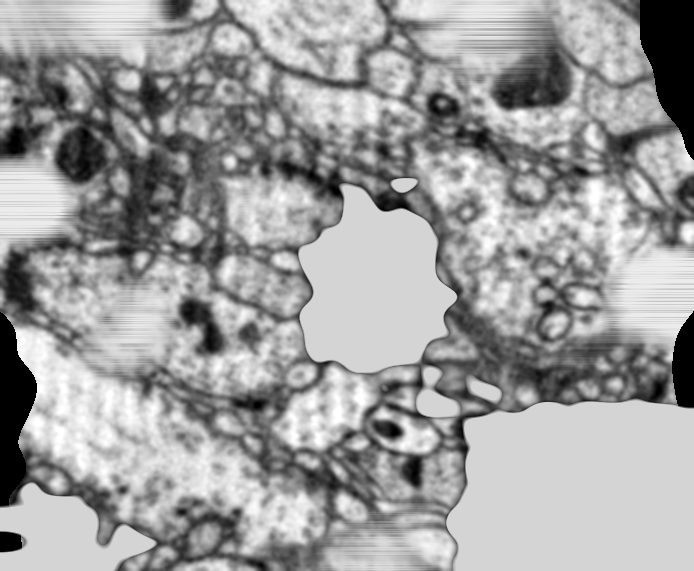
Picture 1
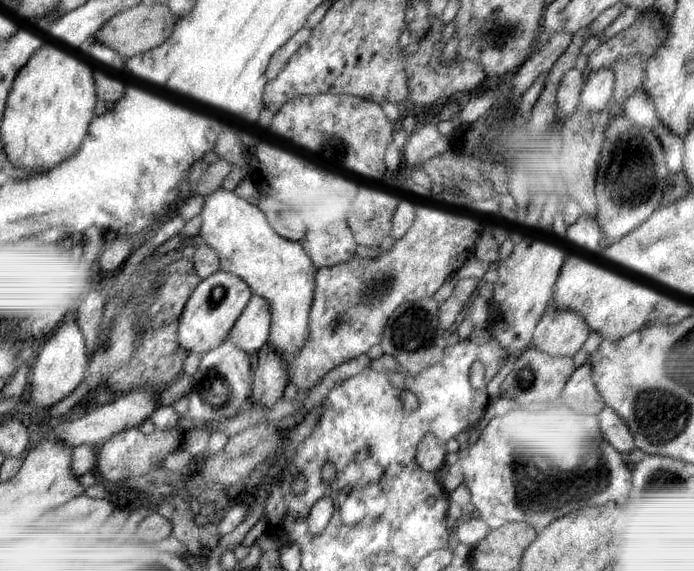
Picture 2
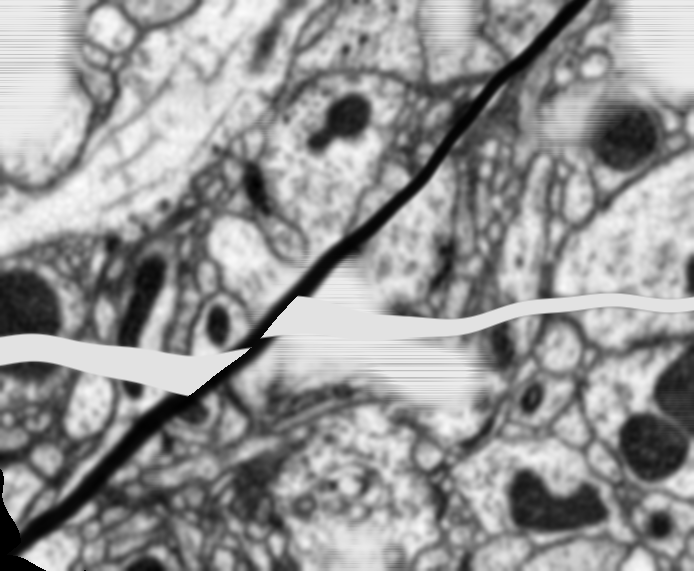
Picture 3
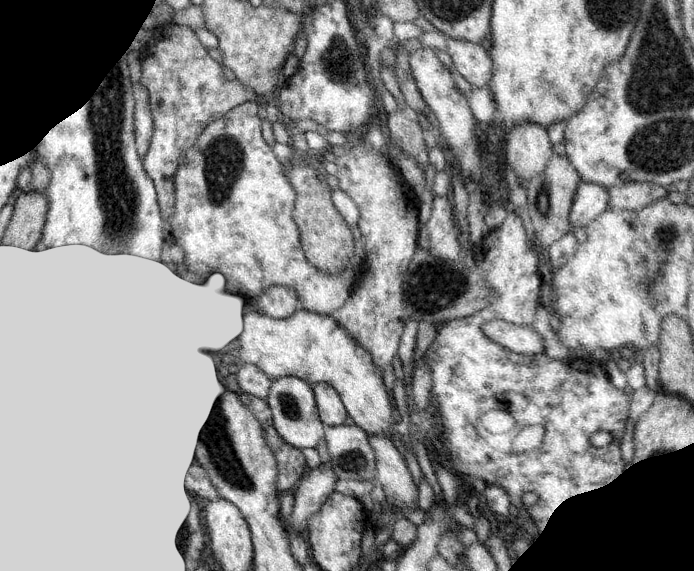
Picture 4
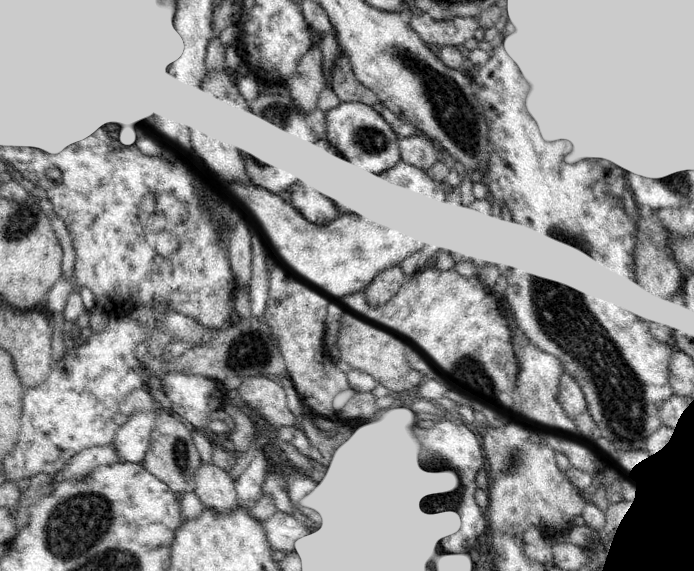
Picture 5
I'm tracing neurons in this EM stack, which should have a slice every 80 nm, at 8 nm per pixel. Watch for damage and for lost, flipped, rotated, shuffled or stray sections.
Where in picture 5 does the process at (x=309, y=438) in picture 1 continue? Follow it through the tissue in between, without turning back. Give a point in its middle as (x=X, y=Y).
(x=343, y=257)

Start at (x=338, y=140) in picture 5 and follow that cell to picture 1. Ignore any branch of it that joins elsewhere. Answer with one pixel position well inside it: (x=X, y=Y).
(x=396, y=431)

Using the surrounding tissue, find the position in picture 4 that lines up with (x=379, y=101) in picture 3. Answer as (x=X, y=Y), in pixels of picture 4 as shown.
(x=235, y=135)

